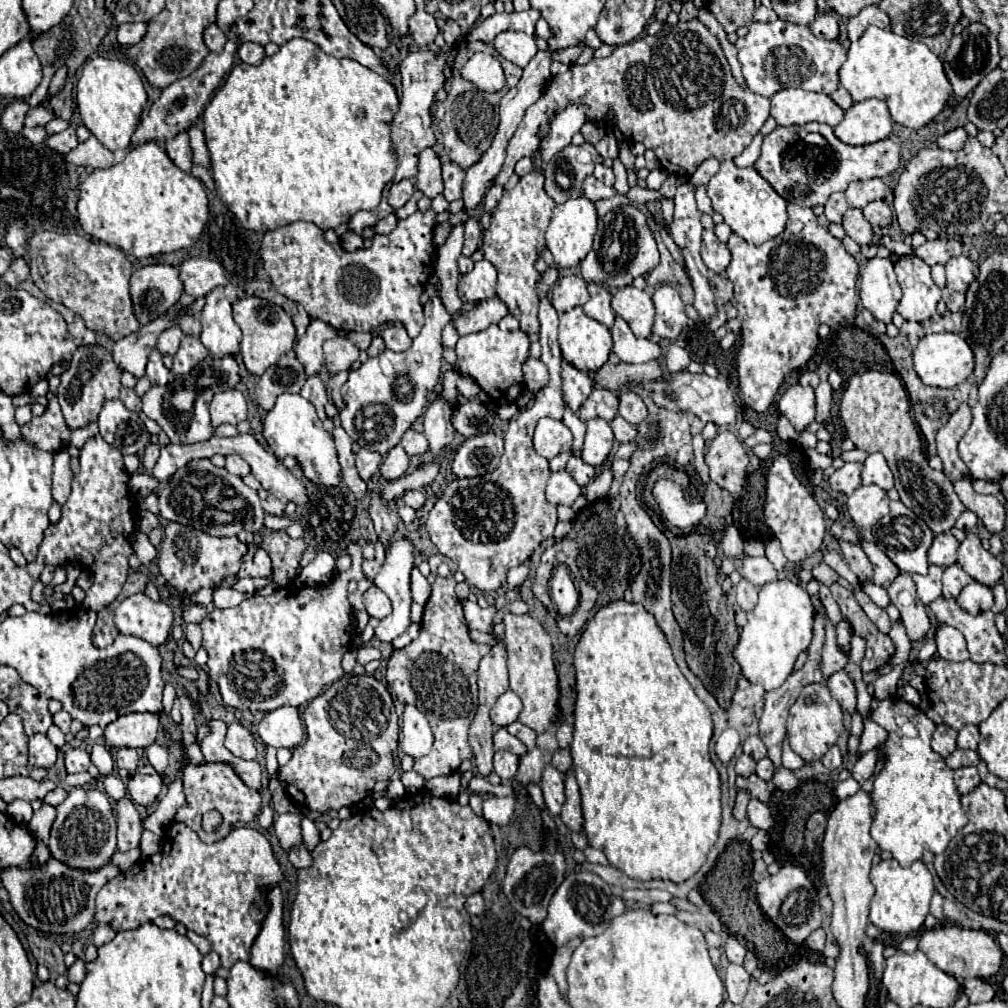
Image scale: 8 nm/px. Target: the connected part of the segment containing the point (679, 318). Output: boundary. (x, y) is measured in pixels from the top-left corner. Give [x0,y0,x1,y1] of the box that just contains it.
[652,285,688,339]

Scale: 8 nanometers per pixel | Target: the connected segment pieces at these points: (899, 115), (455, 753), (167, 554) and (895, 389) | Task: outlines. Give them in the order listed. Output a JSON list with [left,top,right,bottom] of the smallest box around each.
[[840,27,952,129],[386,555,491,779],[158,521,246,593],[840,371,966,533]]

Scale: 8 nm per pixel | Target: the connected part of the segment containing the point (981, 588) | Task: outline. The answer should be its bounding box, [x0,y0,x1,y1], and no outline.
[956,581,992,615]

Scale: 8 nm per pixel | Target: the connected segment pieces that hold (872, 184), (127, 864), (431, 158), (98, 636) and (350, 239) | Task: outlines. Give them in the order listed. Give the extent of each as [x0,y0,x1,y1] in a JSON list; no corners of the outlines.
[[846,179,886,207],[112,847,140,871],[416,147,442,199],[92,605,118,647],[340,231,364,251]]

